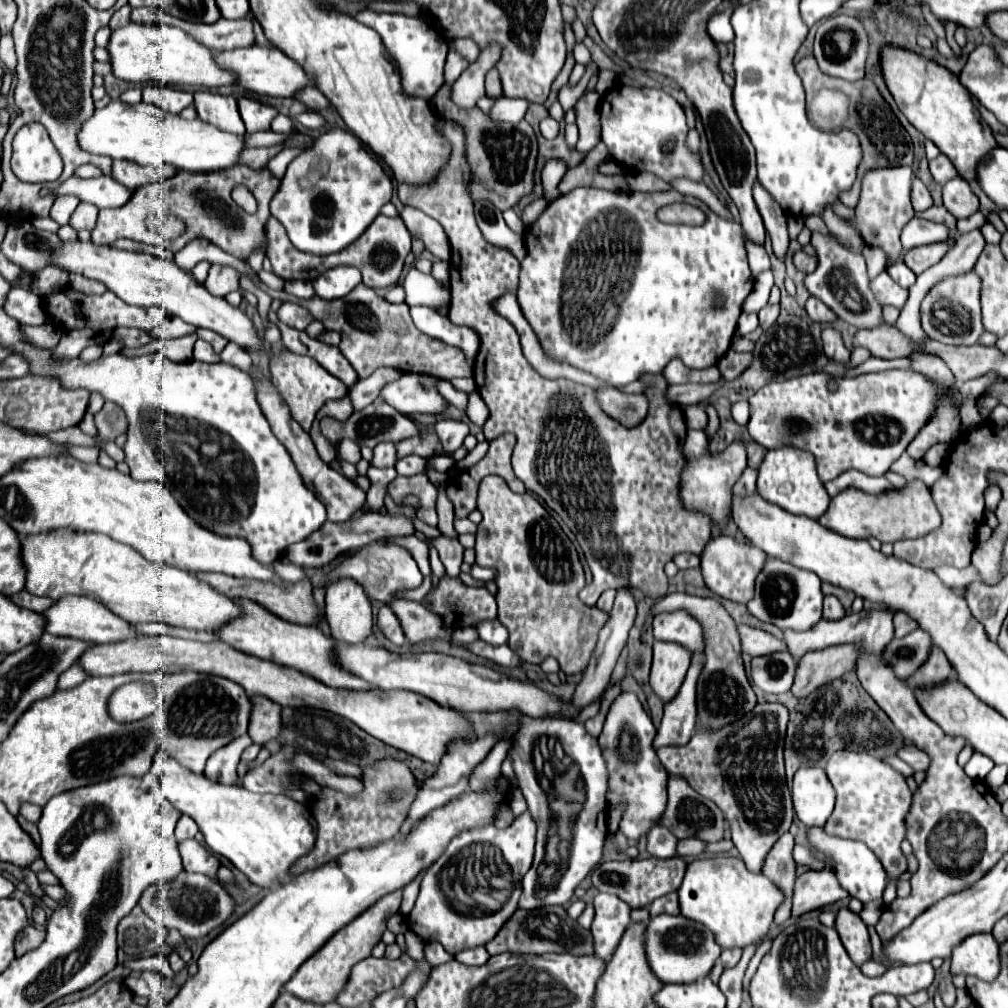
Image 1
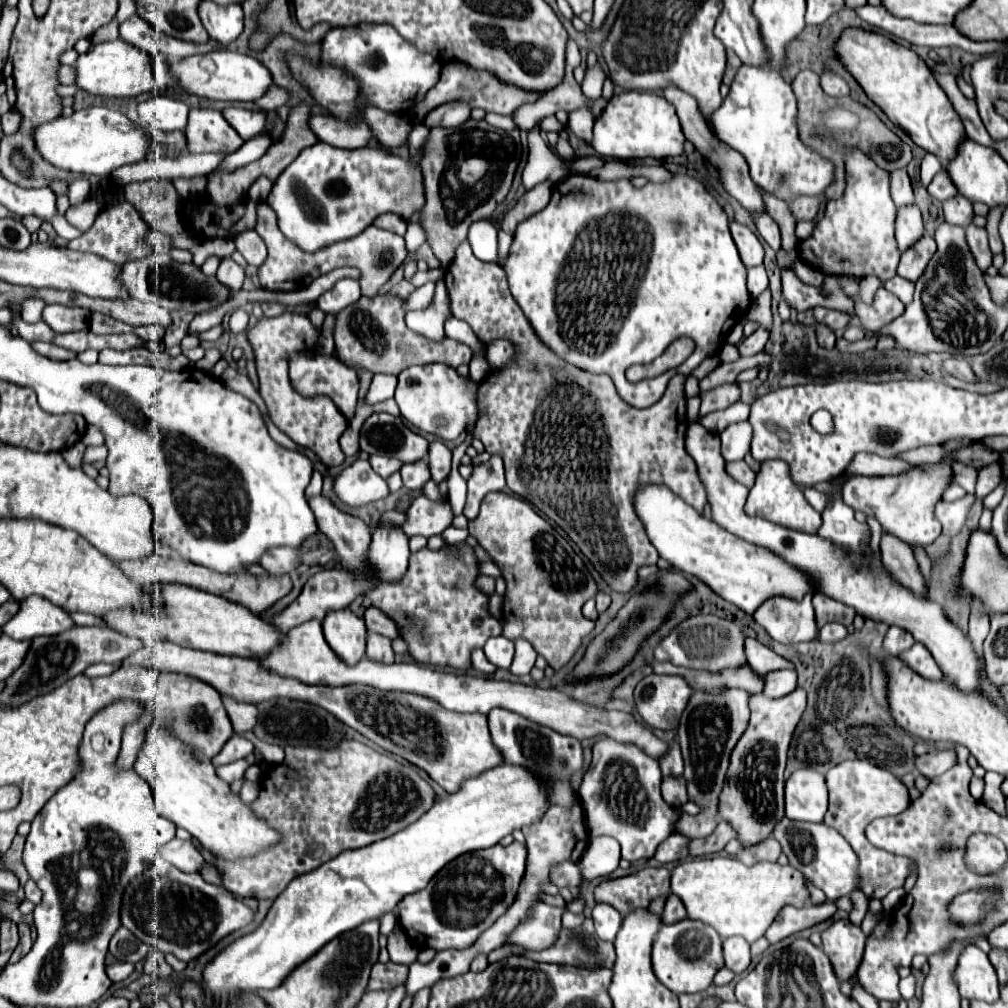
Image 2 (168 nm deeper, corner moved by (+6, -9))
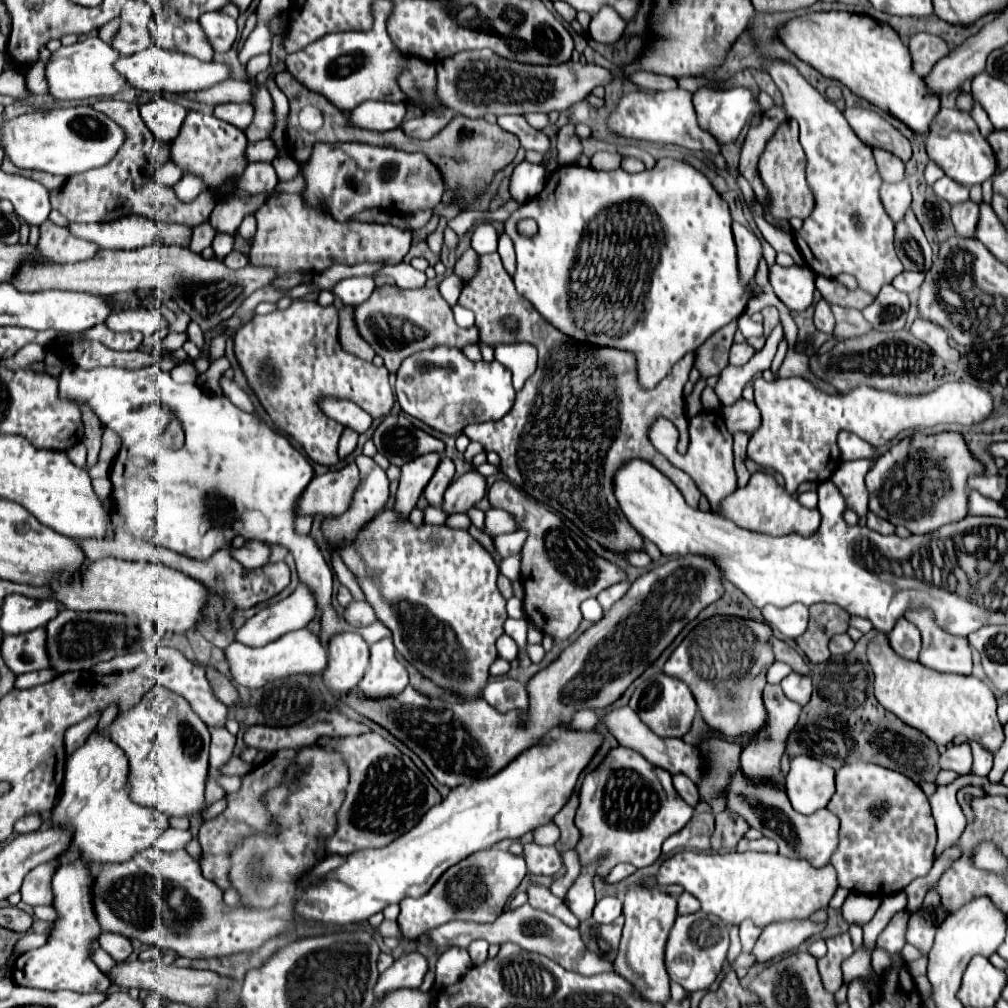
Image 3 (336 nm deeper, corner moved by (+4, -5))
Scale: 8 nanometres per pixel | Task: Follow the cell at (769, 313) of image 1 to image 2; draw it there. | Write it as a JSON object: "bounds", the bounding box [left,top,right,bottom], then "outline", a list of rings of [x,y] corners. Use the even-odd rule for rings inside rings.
{"bounds":[737,327,769,357],"outline":[[[759,327],[753,335],[745,337],[745,339],[737,345],[739,355],[741,355],[741,357],[749,357],[749,355],[761,353],[763,347],[765,347],[765,343],[767,343],[767,339],[769,339],[769,331],[765,331],[763,327]]]}

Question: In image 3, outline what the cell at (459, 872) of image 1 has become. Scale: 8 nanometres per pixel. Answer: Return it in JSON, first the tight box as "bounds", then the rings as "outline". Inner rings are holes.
{"bounds":[399,849,527,939],"outline":[[[485,849],[469,855],[459,865],[447,869],[439,881],[431,887],[423,897],[407,897],[401,901],[399,927],[407,939],[417,939],[419,935],[447,923],[447,921],[475,921],[475,923],[491,923],[495,921],[503,909],[507,899],[519,887],[527,873],[527,865],[523,855],[513,855],[501,849]]]}

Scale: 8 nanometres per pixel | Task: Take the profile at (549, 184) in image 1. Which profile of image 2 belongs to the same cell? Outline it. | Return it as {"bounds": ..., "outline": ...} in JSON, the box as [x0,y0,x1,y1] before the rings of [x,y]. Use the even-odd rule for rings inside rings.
{"bounds":[523,127,567,191],"outline":[[[539,127],[529,131],[529,159],[523,169],[523,187],[529,191],[541,181],[557,183],[563,179],[567,171],[563,169],[561,159],[553,153],[553,149],[541,139]]]}

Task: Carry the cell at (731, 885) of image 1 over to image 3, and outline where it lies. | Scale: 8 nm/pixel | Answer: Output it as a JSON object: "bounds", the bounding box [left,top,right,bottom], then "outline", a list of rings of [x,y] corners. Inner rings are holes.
{"bounds":[657,851,837,927],"outline":[[[683,851],[669,857],[657,875],[659,885],[681,885],[691,893],[705,913],[717,915],[725,925],[749,919],[757,927],[783,919],[803,919],[819,907],[827,907],[837,889],[833,867],[815,869],[807,861],[787,859],[779,853],[693,853]]]}

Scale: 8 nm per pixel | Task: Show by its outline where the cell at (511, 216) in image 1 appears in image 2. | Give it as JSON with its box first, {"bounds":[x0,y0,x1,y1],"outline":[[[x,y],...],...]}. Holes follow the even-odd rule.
{"bounds":[499,227,513,263],"outline":[[[499,227],[499,255],[501,255],[501,263],[505,261],[507,253],[509,253],[509,247],[511,247],[511,241],[513,237],[509,233],[505,233],[501,227]]]}

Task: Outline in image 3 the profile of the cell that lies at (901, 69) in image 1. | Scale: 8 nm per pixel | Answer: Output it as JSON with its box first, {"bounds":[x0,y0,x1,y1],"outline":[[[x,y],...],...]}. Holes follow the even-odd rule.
{"bounds":[779,11,941,137],"outline":[[[829,11],[791,19],[779,35],[799,59],[825,77],[843,81],[843,85],[847,85],[855,95],[867,99],[881,111],[887,109],[917,135],[925,137],[929,133],[931,123],[941,109],[941,99],[927,91],[925,79],[913,71],[909,47],[887,23],[875,21],[867,15]]]}

